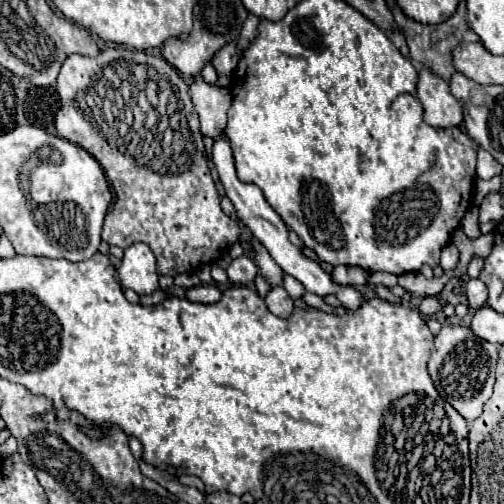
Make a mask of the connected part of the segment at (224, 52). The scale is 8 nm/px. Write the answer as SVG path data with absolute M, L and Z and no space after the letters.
M232 41L230 45L224 45L212 59L218 75L232 75L232 71L238 65L238 47L236 41Z

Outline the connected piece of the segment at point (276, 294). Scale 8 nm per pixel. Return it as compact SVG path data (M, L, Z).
M272 287L270 293L264 297L270 313L274 313L276 317L288 319L294 311L294 299L282 289L282 287Z

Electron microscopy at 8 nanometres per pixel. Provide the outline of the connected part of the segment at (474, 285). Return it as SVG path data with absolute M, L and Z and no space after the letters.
M470 279L466 283L466 297L468 297L472 309L480 309L482 305L486 305L488 289L486 289L486 285L480 279Z

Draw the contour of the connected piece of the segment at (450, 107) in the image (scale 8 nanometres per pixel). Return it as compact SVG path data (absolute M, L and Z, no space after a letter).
M428 69L420 71L418 99L424 107L424 121L434 129L450 129L462 125L462 105L450 93L446 81Z

